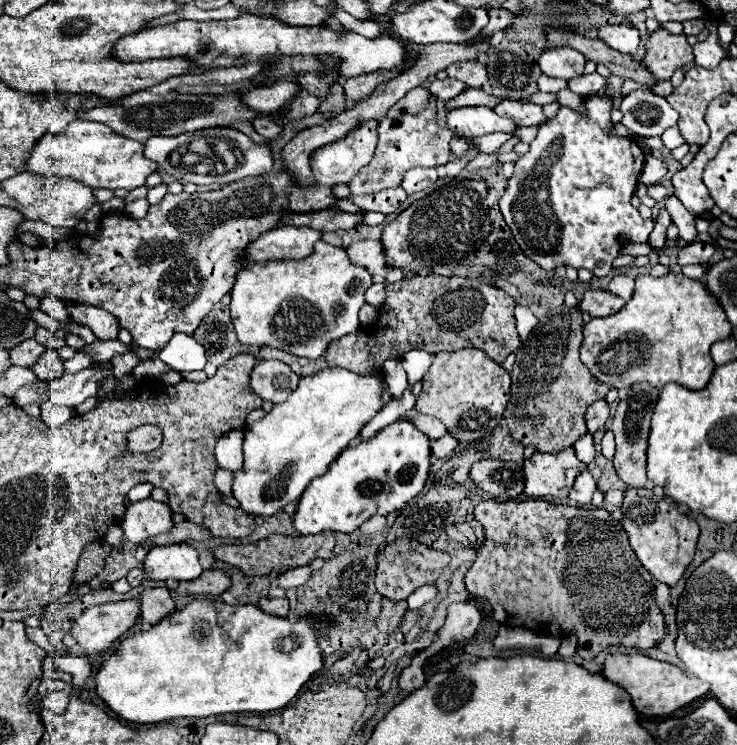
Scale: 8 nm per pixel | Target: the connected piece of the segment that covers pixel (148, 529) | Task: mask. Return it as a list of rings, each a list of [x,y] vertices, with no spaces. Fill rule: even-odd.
[[[152,498],[128,502],[122,514],[122,528],[126,532],[126,540],[142,546],[146,538],[168,532],[172,528],[170,506],[156,502]]]

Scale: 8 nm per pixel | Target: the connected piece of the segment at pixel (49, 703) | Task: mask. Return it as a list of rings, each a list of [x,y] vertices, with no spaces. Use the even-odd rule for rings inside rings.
[[[60,690],[60,692],[50,692],[42,702],[44,702],[44,710],[52,714],[62,714],[68,706],[68,700],[70,700],[70,692]]]

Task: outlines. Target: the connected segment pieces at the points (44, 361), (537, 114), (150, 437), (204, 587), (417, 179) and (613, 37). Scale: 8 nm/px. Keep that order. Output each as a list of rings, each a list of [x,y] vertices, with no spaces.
[[[48,348],[48,350],[42,352],[42,356],[38,358],[38,362],[32,366],[32,370],[42,380],[56,380],[58,376],[64,374],[64,364],[62,364],[58,352]]]
[[[504,98],[494,106],[494,112],[498,116],[508,116],[510,120],[514,120],[518,126],[534,126],[534,124],[542,124],[546,120],[542,106],[532,104],[532,102],[522,102],[522,100],[512,100],[512,98]]]
[[[144,424],[144,426],[134,428],[134,430],[128,434],[126,450],[132,452],[132,454],[152,452],[152,450],[156,450],[160,444],[162,444],[162,430],[160,430],[158,426]]]
[[[206,570],[198,578],[178,582],[176,592],[180,596],[220,596],[230,588],[230,576],[222,570]]]
[[[414,168],[410,172],[406,172],[402,188],[406,190],[406,194],[414,194],[420,190],[426,190],[430,184],[434,184],[438,178],[434,168]]]
[[[604,26],[598,30],[598,36],[614,50],[624,52],[624,54],[636,54],[636,48],[640,44],[640,34],[638,28],[634,26]]]

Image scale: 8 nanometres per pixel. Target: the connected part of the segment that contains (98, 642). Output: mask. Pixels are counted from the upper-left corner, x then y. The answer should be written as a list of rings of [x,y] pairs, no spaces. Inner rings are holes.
[[[126,600],[100,604],[84,610],[72,624],[70,634],[86,656],[98,656],[112,646],[140,616],[140,602]]]

